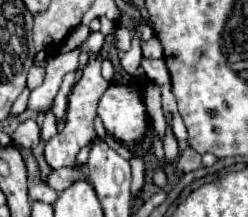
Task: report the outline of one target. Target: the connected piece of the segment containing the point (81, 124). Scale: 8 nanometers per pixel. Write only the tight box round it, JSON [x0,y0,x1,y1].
[45,51,107,169]

